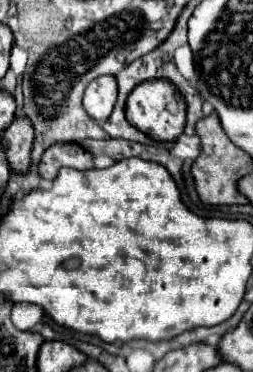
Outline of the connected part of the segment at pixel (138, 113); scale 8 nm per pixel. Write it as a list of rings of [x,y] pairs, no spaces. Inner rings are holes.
[[[145,80],[133,88],[133,92],[127,98],[125,106],[127,120],[139,128],[141,132],[149,134],[157,142],[173,142],[177,136],[183,134],[185,122],[187,122],[187,104],[177,86],[169,80]]]

